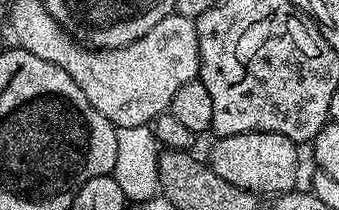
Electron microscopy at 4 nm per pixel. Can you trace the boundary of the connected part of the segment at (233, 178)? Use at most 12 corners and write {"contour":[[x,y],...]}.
{"contour":[[277,132],[222,136],[210,167],[253,194],[297,187],[297,141]]}

